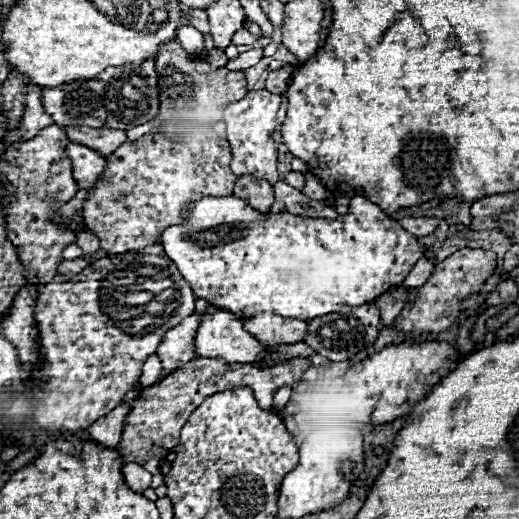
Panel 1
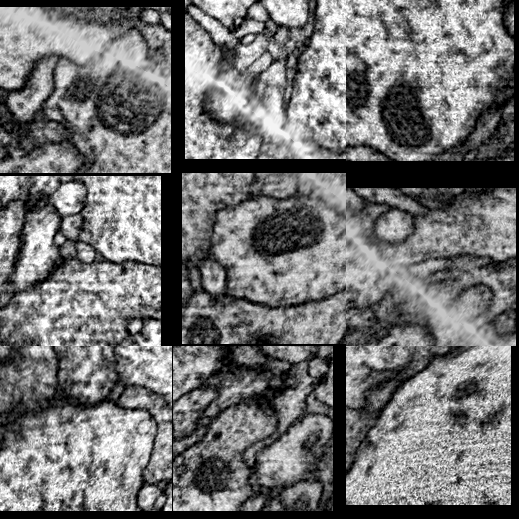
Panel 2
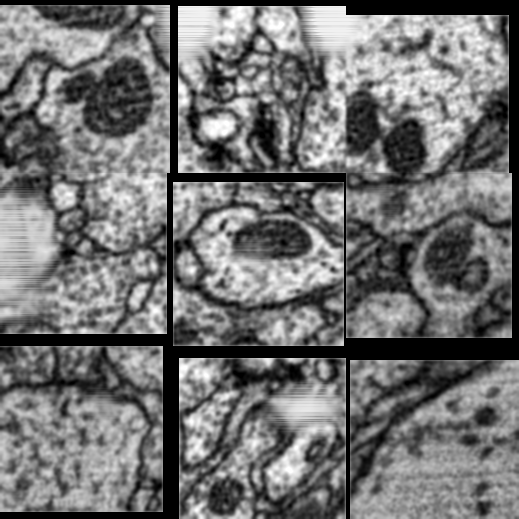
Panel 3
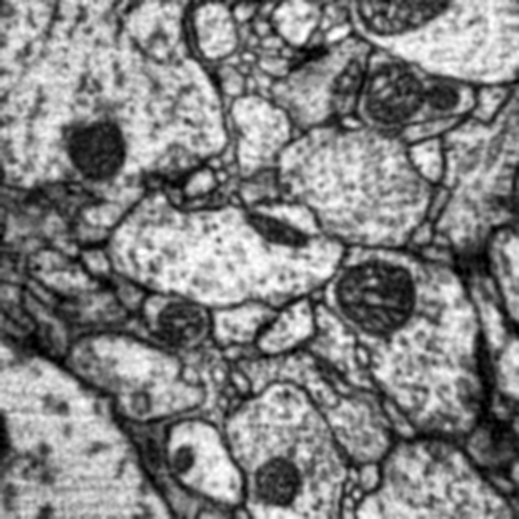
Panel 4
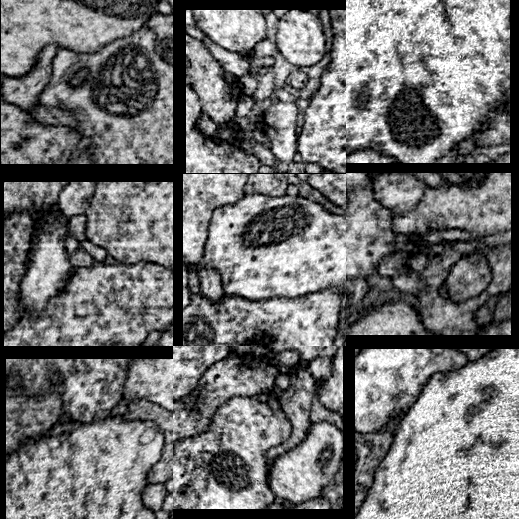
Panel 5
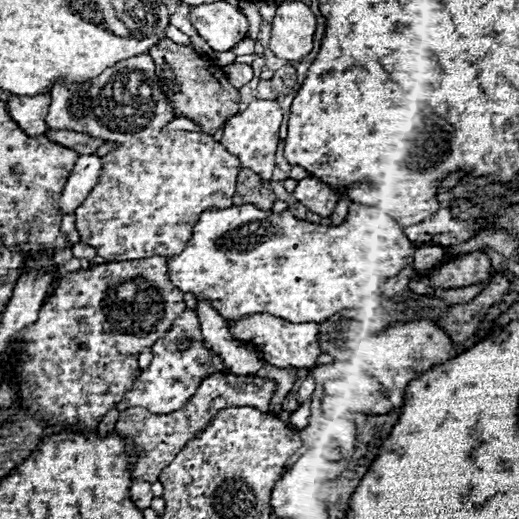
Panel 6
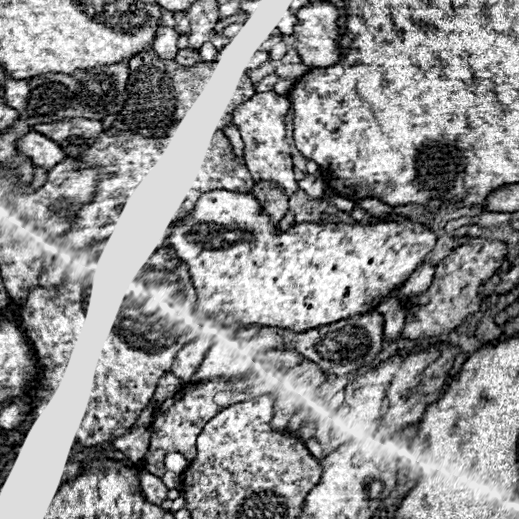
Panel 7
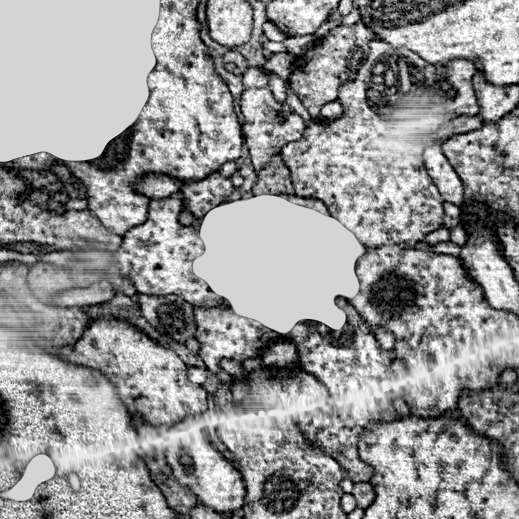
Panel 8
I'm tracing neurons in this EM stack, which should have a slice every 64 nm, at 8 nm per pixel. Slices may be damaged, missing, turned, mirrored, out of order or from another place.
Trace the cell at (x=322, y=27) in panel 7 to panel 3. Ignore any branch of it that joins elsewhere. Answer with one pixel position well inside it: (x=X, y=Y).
(x=279, y=21)

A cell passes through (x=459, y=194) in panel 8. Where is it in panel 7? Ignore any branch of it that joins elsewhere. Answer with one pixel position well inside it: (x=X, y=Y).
(x=44, y=153)

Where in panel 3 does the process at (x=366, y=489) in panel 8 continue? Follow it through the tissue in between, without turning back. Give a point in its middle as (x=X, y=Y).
(x=140, y=503)

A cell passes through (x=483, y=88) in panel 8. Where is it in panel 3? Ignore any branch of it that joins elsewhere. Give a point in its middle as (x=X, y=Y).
(x=28, y=92)

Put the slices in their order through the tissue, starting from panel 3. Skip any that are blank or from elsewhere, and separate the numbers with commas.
3, 2, 5, 8, 6, 4, 1, 7

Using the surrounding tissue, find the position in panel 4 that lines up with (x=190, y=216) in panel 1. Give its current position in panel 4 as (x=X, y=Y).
(x=321, y=220)

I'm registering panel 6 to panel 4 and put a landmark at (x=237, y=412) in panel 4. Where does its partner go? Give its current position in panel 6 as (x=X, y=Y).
(x=283, y=430)

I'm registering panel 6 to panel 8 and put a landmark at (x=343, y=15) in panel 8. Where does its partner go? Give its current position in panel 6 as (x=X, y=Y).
(x=178, y=28)

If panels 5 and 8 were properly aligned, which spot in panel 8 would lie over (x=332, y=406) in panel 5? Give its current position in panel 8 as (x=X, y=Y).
(x=192, y=410)

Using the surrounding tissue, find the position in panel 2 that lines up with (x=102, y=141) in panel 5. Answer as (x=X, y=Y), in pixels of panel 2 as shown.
(x=107, y=160)

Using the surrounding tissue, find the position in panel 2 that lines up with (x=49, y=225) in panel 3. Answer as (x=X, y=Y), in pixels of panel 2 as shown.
(x=53, y=228)

